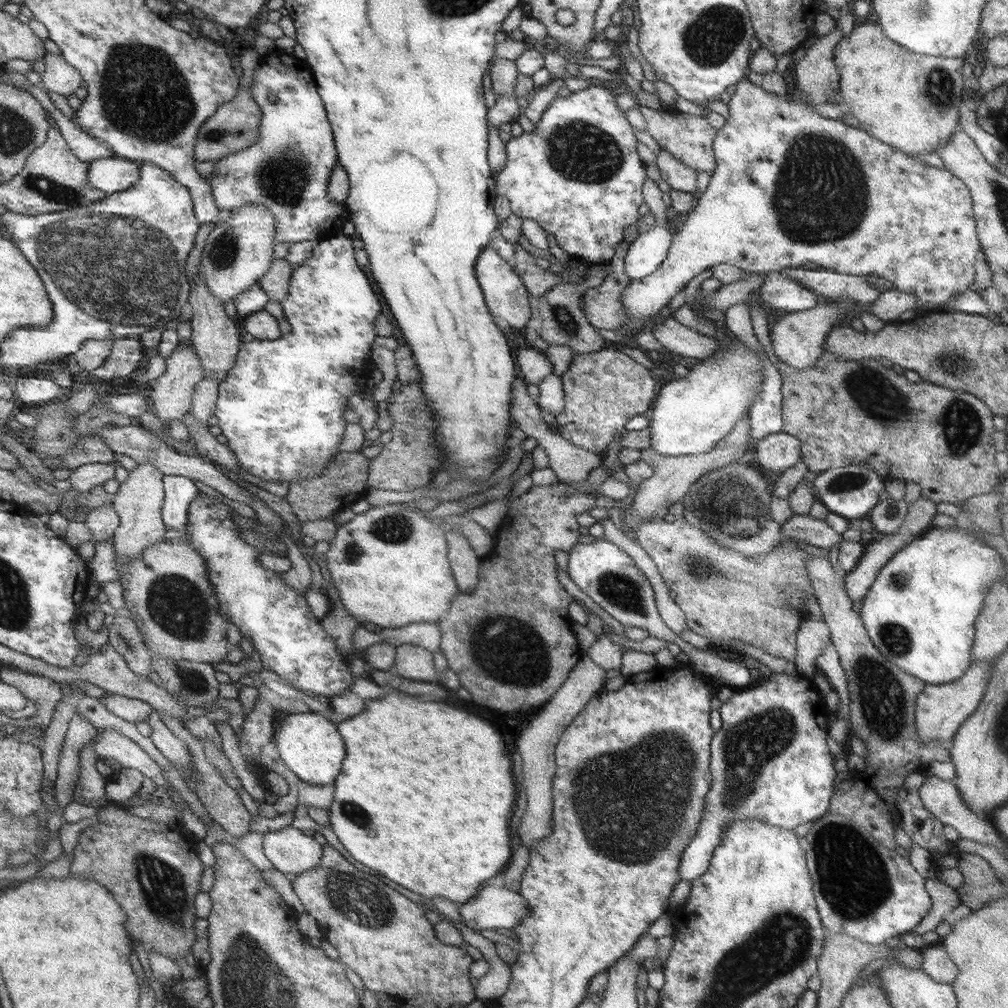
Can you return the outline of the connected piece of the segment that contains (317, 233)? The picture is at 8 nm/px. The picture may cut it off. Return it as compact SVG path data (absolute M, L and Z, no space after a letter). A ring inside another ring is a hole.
M274 50L262 57L261 64L253 73L249 90L262 110L259 123L260 137L249 148L215 161L213 179L205 179L212 190L215 206L229 213L241 206L251 206L251 203L263 206L275 221L275 242L279 243L287 242L291 245L303 240L319 242L333 238L335 234L341 234L343 222L349 220L347 208L341 204L331 203L326 193L329 173L338 155L326 109L322 105L317 83L311 76L308 66L291 53ZM269 94L275 96L274 102L267 99Z

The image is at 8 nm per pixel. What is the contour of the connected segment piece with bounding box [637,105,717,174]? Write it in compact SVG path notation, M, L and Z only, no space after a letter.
M638 105L637 109L646 120L646 131L661 149L669 151L674 157L677 157L677 160L689 165L689 168L694 171L709 174L713 172L715 168L713 140L717 129L712 127L704 116L680 113L678 110L675 113L664 109L651 110L641 105Z

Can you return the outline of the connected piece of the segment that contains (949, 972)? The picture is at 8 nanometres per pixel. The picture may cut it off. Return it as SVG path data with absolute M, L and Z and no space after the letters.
M935 943L931 946L924 945L922 947L921 967L922 970L933 982L939 984L951 984L958 975L958 970L949 958L947 953Z

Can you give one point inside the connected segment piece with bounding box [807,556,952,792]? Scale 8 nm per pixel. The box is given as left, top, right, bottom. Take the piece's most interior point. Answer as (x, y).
(881, 712)

